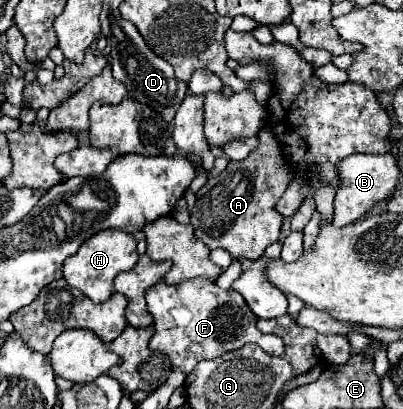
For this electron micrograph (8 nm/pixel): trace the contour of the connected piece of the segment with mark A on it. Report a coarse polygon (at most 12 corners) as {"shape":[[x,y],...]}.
{"shape":[[267,126],[259,148],[209,178],[195,236],[259,260],[279,240],[291,182]]}

